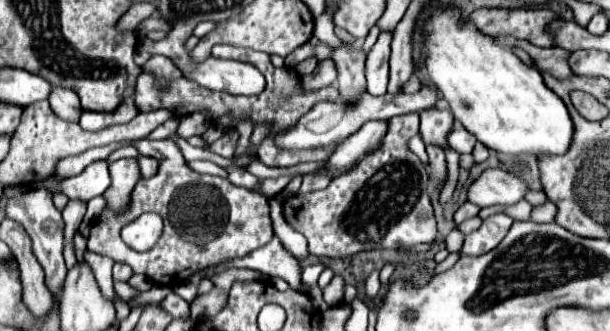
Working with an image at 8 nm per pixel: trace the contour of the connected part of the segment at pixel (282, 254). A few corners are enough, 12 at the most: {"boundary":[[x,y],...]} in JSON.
{"boundary":[[272,236],[252,254],[216,266],[252,268],[300,290],[300,260]]}

